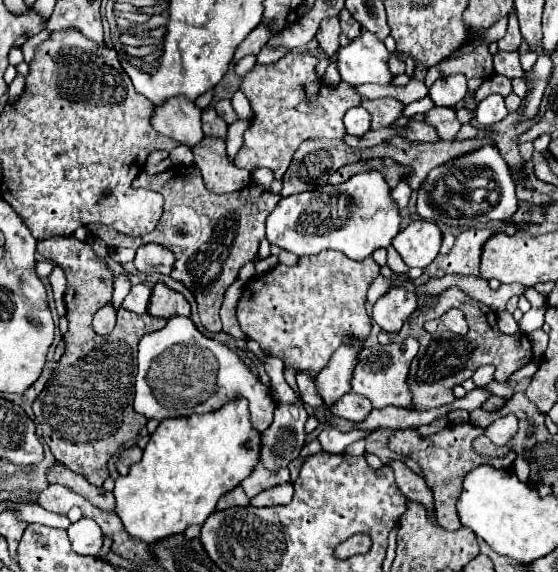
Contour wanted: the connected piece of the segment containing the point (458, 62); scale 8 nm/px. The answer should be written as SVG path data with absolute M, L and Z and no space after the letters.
M479 45L475 47L471 53L463 53L459 57L449 57L441 63L437 63L435 67L431 67L425 75L425 85L431 87L431 83L439 77L451 75L451 73L463 73L467 79L471 77L481 77L481 79L489 79L495 75L493 69L493 55L489 53L487 45Z

